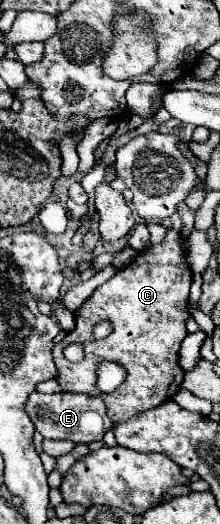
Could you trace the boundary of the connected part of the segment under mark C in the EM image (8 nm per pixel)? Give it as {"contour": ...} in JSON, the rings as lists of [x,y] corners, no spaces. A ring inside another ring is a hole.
{"contour":[[[167,229],[163,243],[139,251],[137,257],[121,267],[113,279],[97,287],[89,301],[85,301],[75,313],[75,329],[53,347],[53,359],[57,365],[55,379],[59,381],[61,391],[99,395],[95,387],[95,367],[101,359],[109,359],[123,363],[127,371],[127,379],[113,393],[103,395],[107,417],[113,423],[169,401],[179,391],[185,375],[179,367],[179,345],[187,335],[185,319],[189,319],[187,301],[193,283],[191,277],[193,273],[187,261],[185,239],[179,231]],[[101,319],[111,319],[115,329],[105,339],[93,339],[91,329]],[[75,341],[85,349],[85,357],[79,363],[71,363],[63,357],[63,347]]]}

